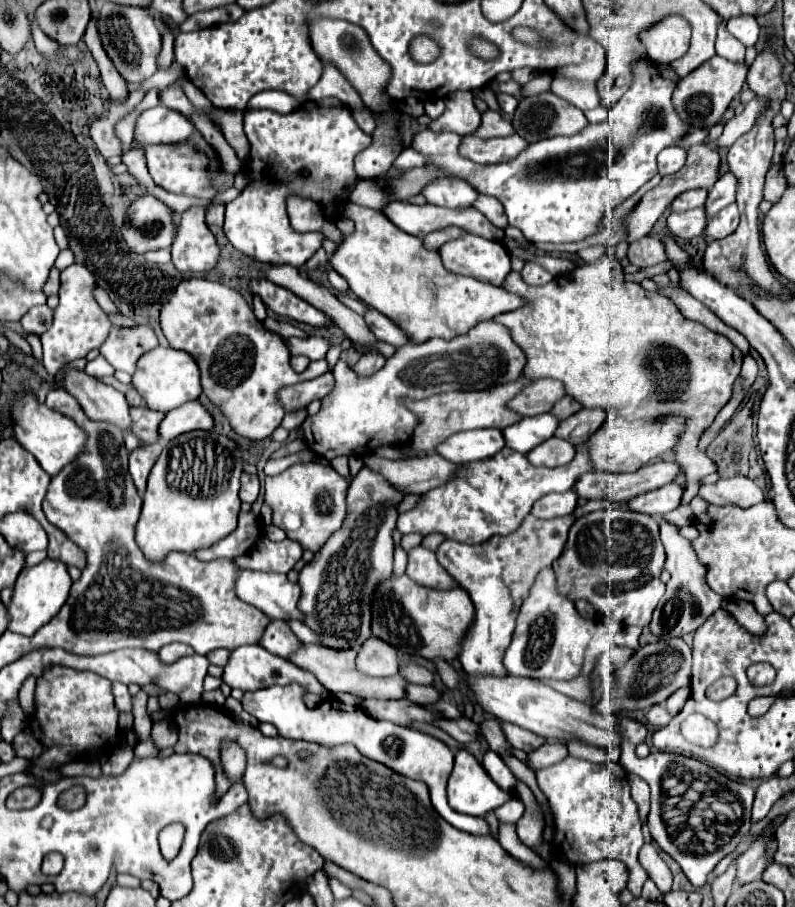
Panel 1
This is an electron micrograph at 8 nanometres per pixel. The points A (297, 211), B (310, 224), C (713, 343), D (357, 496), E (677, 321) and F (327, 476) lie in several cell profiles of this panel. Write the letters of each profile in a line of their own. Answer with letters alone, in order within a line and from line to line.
A B
C E
D
F

